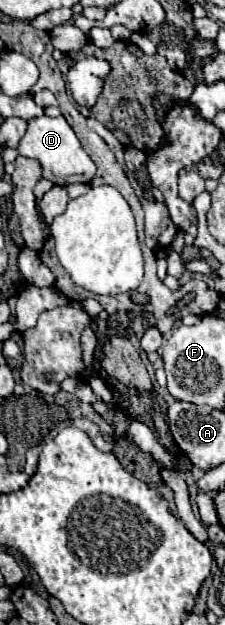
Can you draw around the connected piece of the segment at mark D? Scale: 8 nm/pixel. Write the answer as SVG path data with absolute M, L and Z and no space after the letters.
M41 116L41 118L31 120L27 134L19 142L17 150L19 150L21 156L37 160L43 168L43 178L51 180L53 184L59 184L59 186L67 186L67 184L73 184L73 182L89 184L95 178L93 160L81 148L75 132L71 130L71 126L67 124L67 120L63 116L57 116L57 118Z

